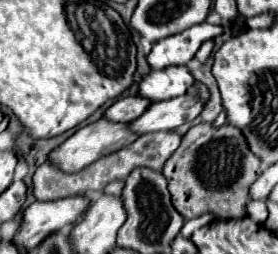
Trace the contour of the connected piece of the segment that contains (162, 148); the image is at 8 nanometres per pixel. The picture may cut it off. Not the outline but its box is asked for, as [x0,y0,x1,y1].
[34,130,182,200]

